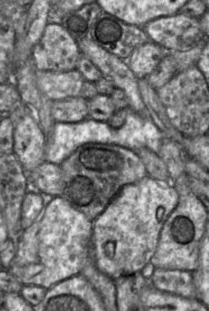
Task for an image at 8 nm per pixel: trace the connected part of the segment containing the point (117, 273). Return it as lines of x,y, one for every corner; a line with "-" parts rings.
149,175
125,185
93,221
91,245
98,270
113,280
141,272
155,254
161,229
178,200
171,183
161,183

